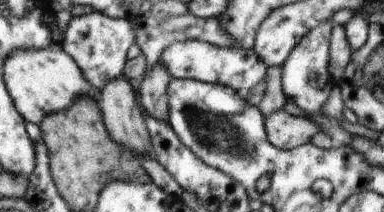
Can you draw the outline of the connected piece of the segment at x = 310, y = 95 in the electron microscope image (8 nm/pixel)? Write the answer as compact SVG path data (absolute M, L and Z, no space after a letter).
M323 22L319 26L315 26L313 30L309 30L299 44L289 52L287 60L279 66L281 68L281 86L283 86L283 94L285 94L285 102L293 102L305 116L305 120L309 120L311 124L315 124L319 128L319 132L323 132L325 136L329 136L331 146L333 148L343 148L343 146L351 146L353 142L353 134L343 130L339 120L327 118L321 108L329 98L331 88L337 84L335 78L329 72L329 44L331 44L331 30L333 30L333 22Z

